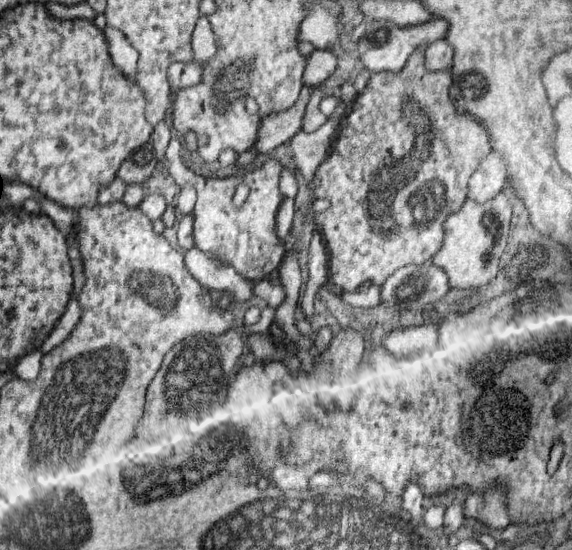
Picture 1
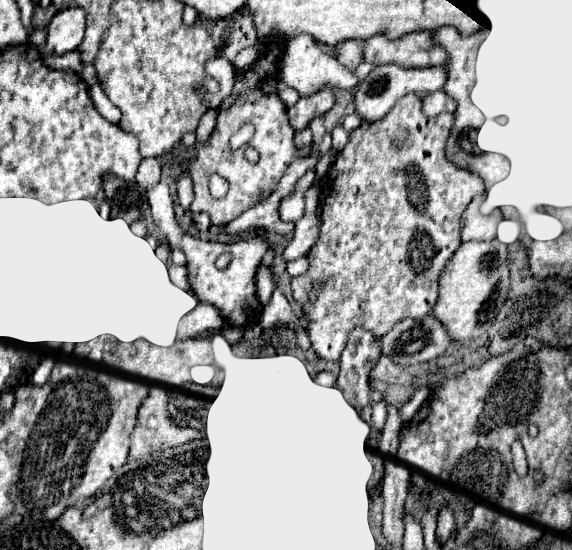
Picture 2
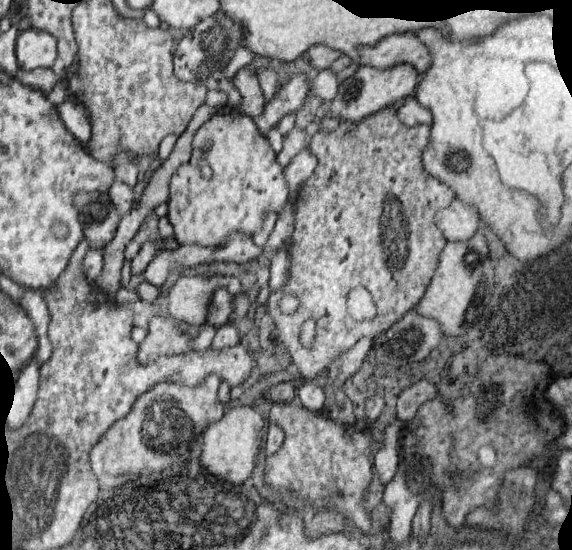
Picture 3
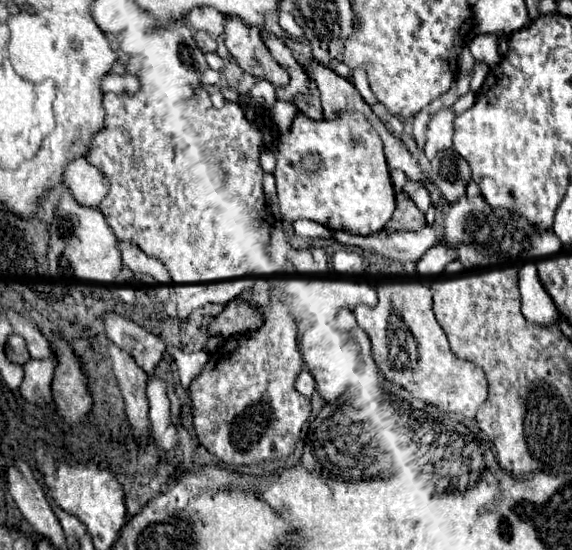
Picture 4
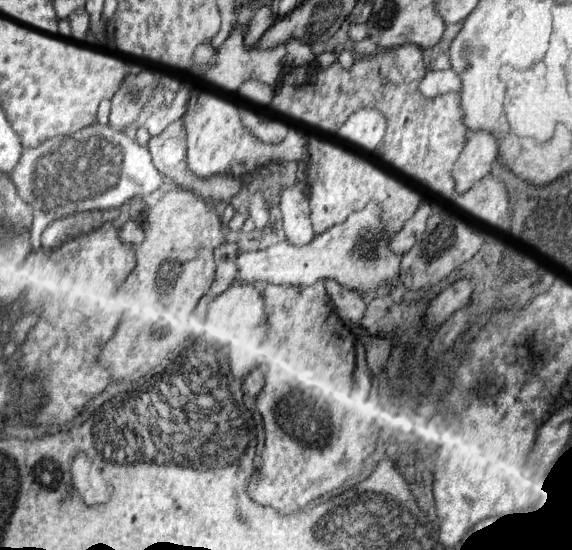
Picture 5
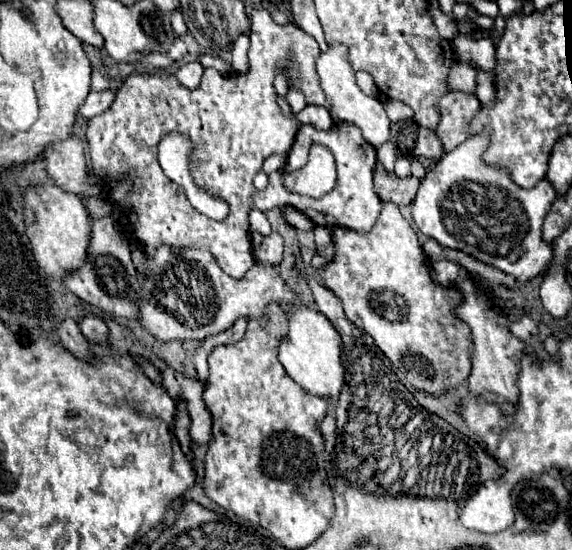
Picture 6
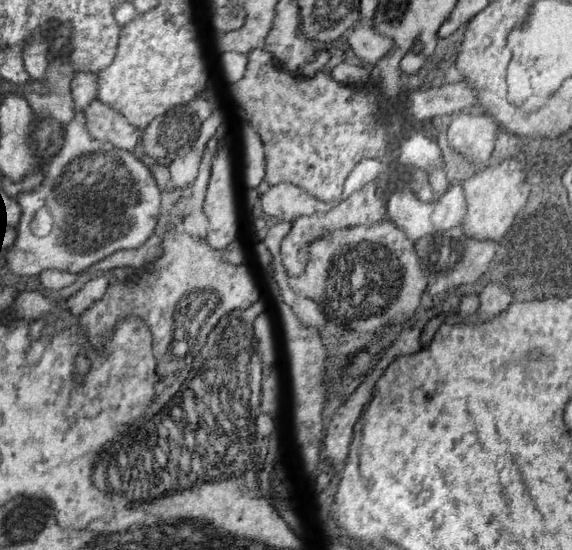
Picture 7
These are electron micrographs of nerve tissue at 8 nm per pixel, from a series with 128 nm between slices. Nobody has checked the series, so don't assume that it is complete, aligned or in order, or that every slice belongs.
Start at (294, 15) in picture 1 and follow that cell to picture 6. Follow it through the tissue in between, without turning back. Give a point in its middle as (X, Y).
(352, 204)

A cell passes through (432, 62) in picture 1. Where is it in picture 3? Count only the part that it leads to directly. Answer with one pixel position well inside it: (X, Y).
(413, 114)

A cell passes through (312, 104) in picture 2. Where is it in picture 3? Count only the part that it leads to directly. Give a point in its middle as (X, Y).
(290, 97)

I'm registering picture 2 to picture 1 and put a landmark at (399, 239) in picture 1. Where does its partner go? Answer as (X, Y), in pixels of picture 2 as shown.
(391, 293)

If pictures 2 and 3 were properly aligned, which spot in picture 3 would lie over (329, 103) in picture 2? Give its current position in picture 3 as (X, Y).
(300, 116)

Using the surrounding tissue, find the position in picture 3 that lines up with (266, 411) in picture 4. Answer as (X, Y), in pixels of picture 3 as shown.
(297, 476)

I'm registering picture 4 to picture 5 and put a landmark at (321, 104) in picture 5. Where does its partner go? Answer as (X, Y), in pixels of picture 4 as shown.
(243, 128)

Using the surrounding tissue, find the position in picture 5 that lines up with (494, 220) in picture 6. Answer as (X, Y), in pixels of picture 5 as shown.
(64, 177)

